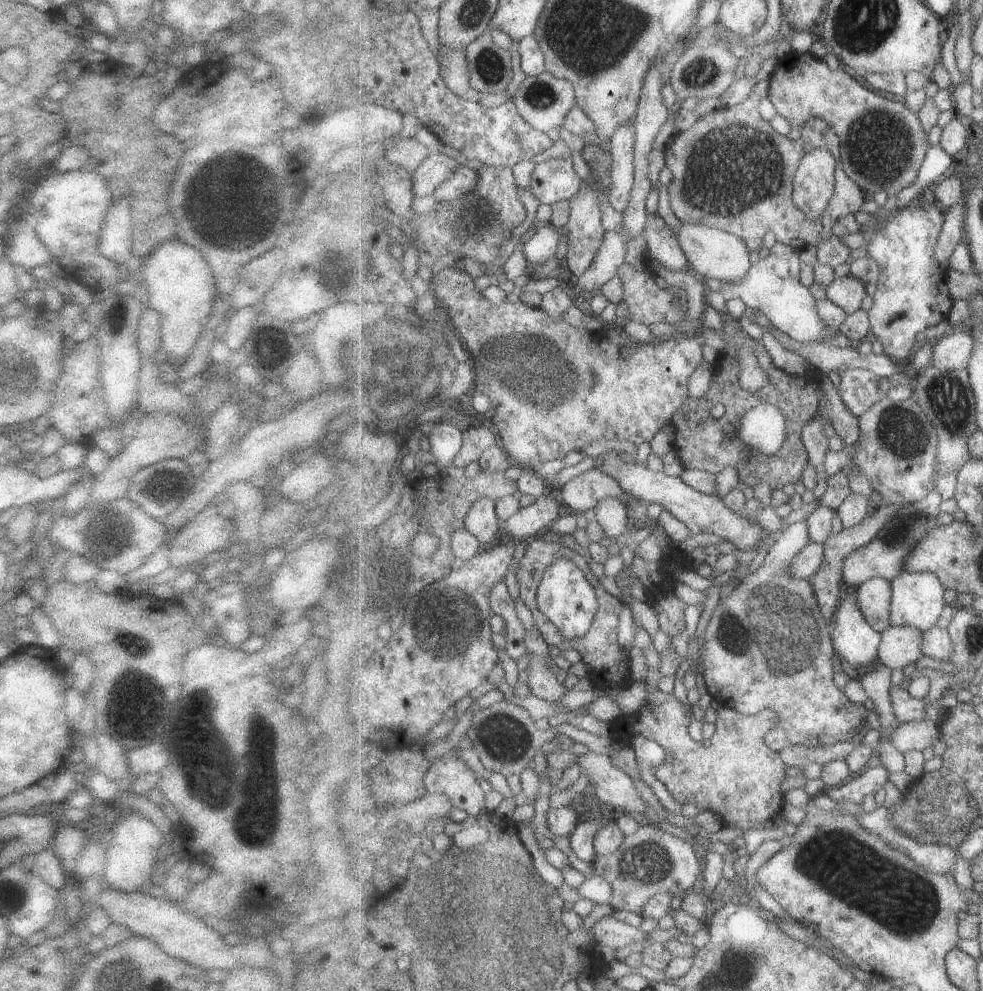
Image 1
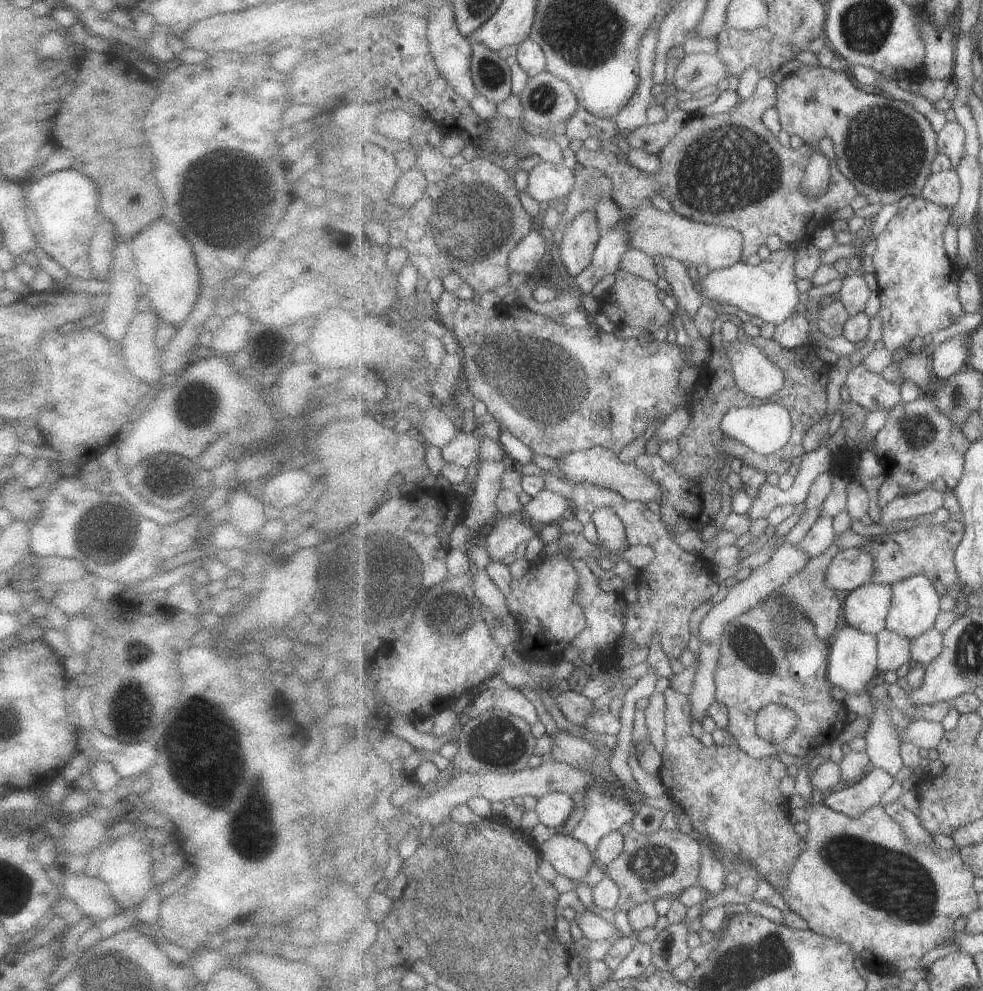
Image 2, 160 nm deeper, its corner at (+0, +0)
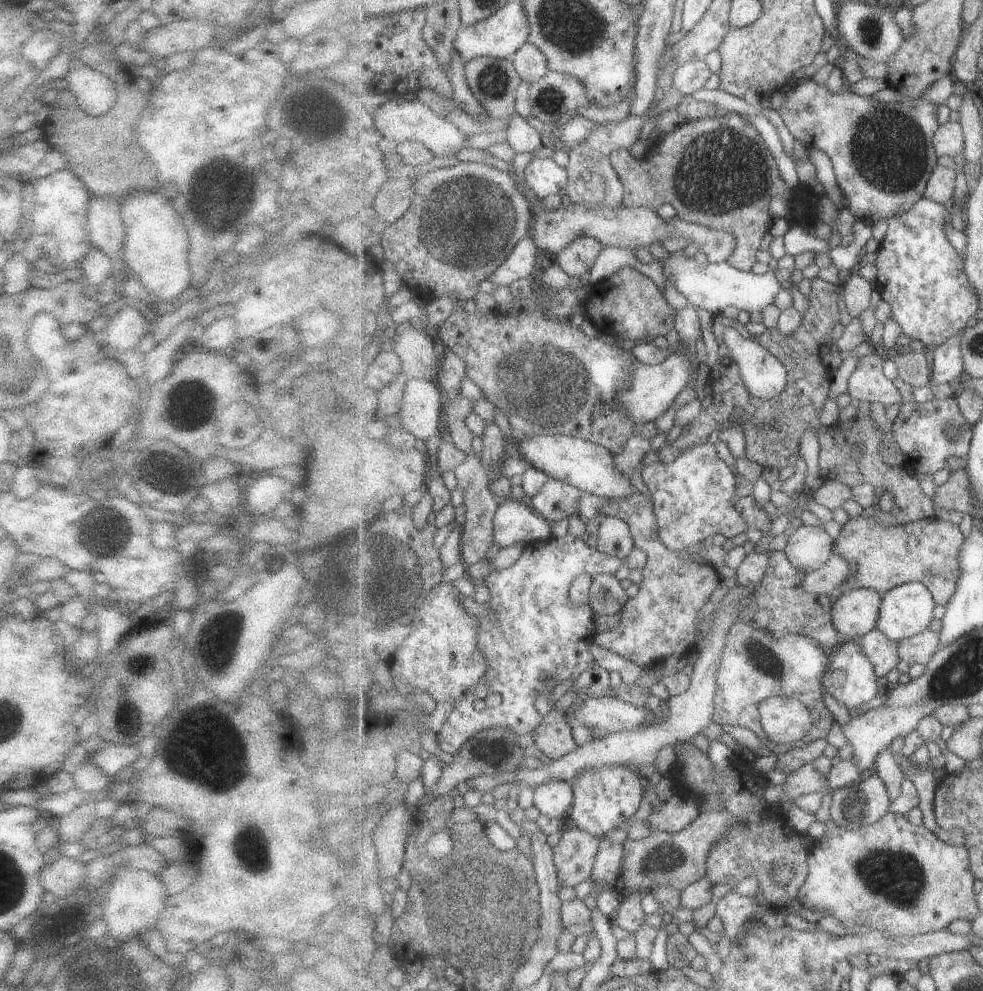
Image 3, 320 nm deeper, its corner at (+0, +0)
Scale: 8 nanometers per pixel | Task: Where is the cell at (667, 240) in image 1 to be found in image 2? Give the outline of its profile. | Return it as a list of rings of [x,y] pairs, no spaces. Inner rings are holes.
[[[659,256],[665,269],[665,278],[668,281],[669,293],[674,296],[679,310],[683,310],[693,320],[695,314],[703,306],[703,297],[689,276],[688,267],[675,258]]]

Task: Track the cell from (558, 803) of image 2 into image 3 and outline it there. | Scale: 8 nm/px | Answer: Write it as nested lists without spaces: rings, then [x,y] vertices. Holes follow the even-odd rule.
[[[549,781],[533,792],[533,804],[549,818],[567,818],[573,799],[574,790],[569,781]]]

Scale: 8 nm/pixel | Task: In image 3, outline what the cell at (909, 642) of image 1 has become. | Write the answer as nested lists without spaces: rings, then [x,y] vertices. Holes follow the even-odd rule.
[[[875,627],[858,639],[861,650],[876,669],[877,676],[886,676],[899,664],[898,642],[891,640]]]

